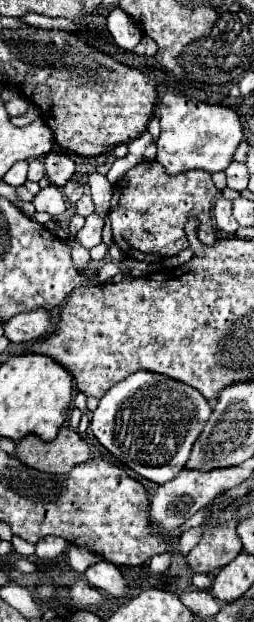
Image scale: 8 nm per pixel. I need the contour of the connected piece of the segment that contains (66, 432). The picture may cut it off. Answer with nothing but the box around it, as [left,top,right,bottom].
[18,428,90,474]

